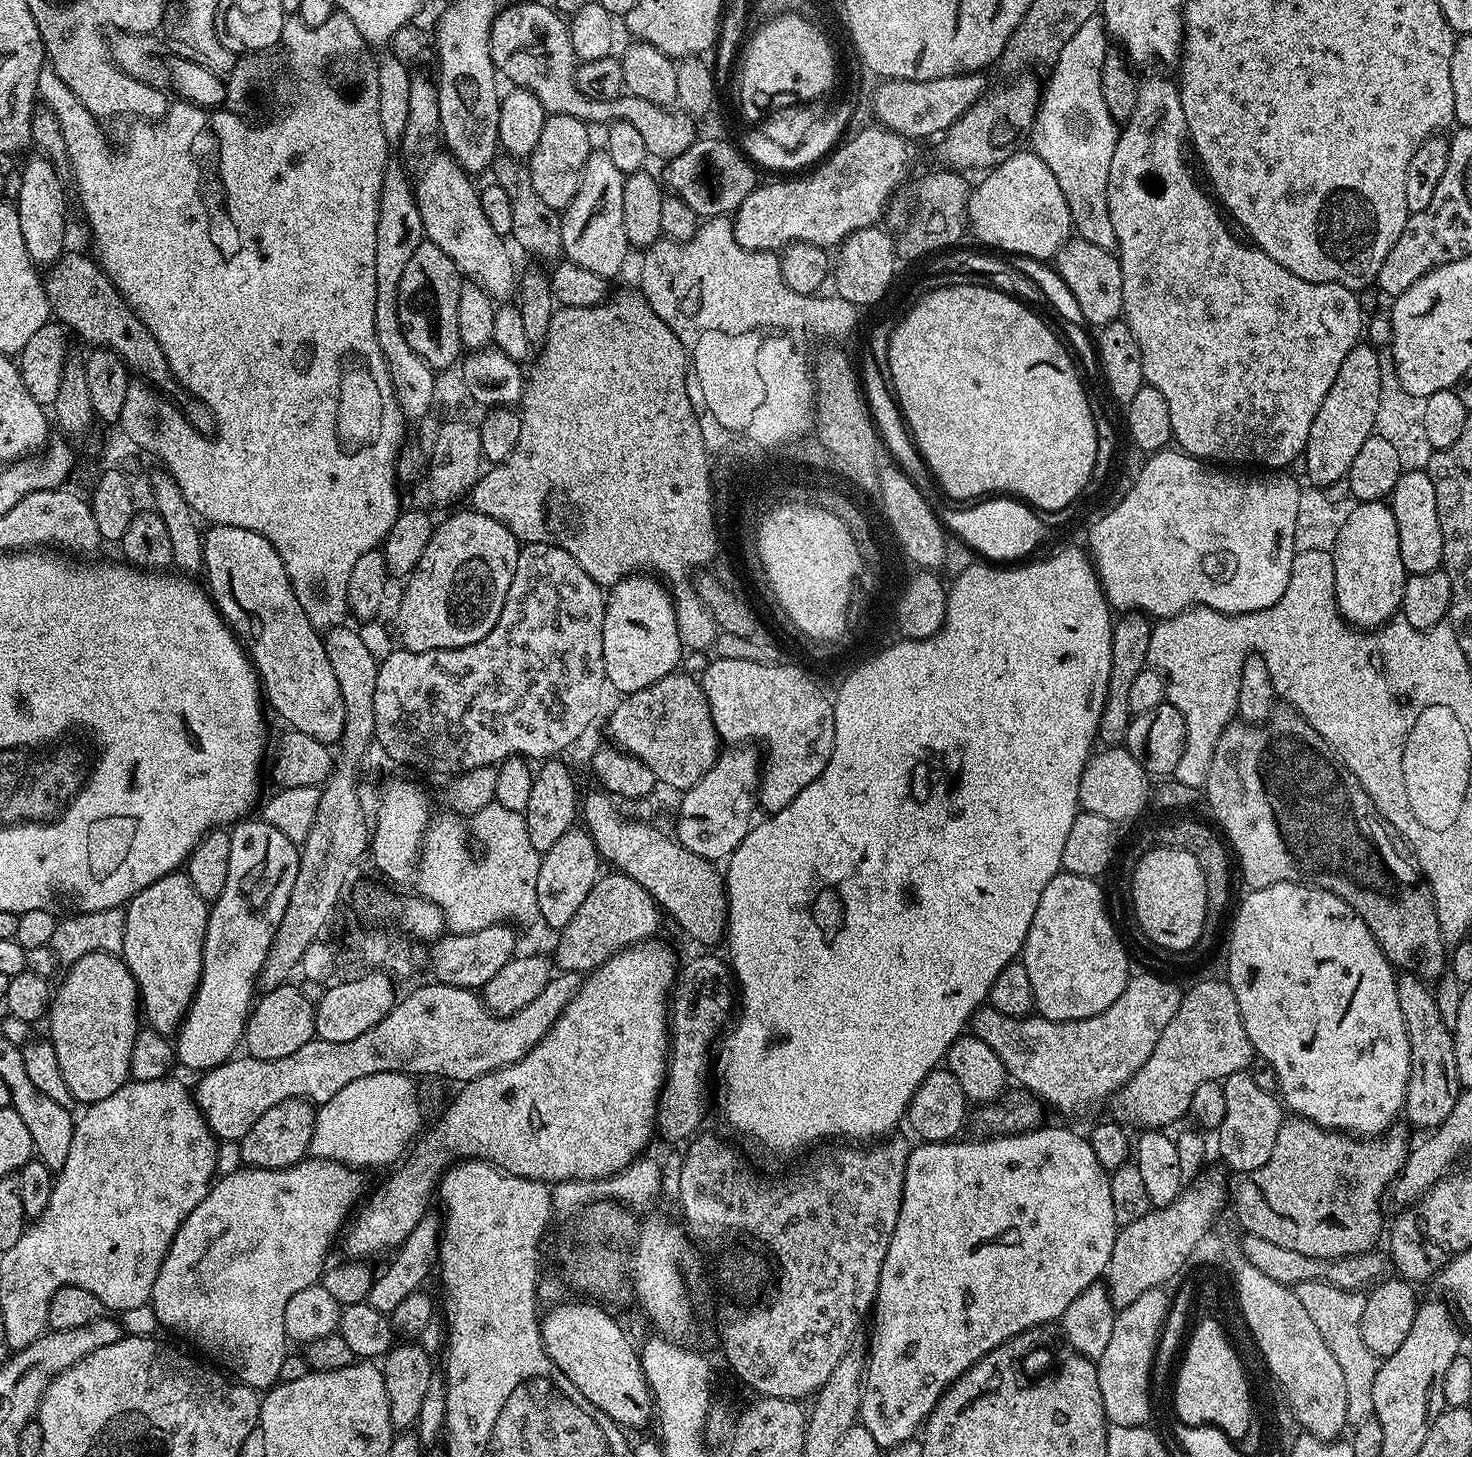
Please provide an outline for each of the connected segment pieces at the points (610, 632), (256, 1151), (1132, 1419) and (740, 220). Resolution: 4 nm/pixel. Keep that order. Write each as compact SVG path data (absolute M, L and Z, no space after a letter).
M637 574L611 585L602 622L604 678L620 694L637 692L681 667L682 645L669 589L655 575Z
M290 1098L270 1106L238 1141L241 1165L249 1168L289 1168L309 1155L317 1109L310 1100Z
M1163 1287L1146 1290L1146 1294L1138 1294L1130 1306L1119 1309L1116 1312L1114 1330L1110 1333L1110 1342L1106 1345L1106 1351L1102 1358L1095 1361L1098 1374L1098 1390L1102 1390L1102 1406L1104 1407L1104 1419L1109 1425L1145 1427L1148 1419L1153 1419L1152 1402L1149 1396L1150 1381L1152 1380L1153 1360L1156 1356L1157 1344L1160 1333L1164 1329L1164 1321L1168 1316L1170 1296L1164 1293Z
M872 122L869 128L862 129L857 136L852 136L849 140L848 138L849 136L827 159L816 164L811 170L791 178L772 178L776 180L770 181L769 184L761 183L746 195L731 217L738 246L751 252L776 252L787 248L791 243L813 244L825 250L832 250L843 244L850 234L879 225L885 219L889 200L896 195L905 183L903 180L908 176L908 163L912 160L911 154L908 153L910 140L907 136L899 136L876 122Z

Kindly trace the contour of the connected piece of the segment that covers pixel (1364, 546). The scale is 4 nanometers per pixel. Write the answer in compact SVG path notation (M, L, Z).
M1378 500L1357 503L1338 531L1332 561L1336 605L1353 629L1378 629L1400 612L1406 573L1398 550L1398 522L1394 522L1394 514L1387 503Z

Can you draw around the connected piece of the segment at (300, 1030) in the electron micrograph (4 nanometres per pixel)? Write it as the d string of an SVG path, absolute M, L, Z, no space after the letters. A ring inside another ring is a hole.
M289 982L269 988L253 1003L248 1014L248 1025L244 1027L243 1047L247 1055L259 1060L287 1058L294 1050L302 1050L306 1042L316 1036L316 1010L313 1001L306 998L303 987Z

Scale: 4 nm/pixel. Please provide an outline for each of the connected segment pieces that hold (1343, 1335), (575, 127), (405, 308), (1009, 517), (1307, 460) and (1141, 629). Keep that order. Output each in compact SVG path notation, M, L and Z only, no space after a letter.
M1311 1280L1295 1285L1298 1302L1306 1306L1306 1314L1314 1326L1318 1326L1318 1334L1322 1334L1322 1342L1330 1346L1330 1354L1338 1362L1346 1377L1346 1414L1348 1424L1355 1426L1374 1416L1374 1374L1378 1367L1378 1357L1362 1342L1362 1310L1366 1310L1366 1295L1363 1291L1347 1292L1345 1288L1335 1288L1322 1280Z
M570 114L549 115L542 126L542 134L538 138L538 146L534 146L532 155L527 157L530 182L534 182L534 191L542 197L546 206L562 210L574 198L578 190L578 182L582 170L586 166L594 144L588 137L589 125L578 118L570 118Z
M427 242L420 244L410 258L406 270L402 270L402 282L398 286L398 318L402 322L402 334L410 342L414 354L421 356L434 370L448 368L459 361L462 345L458 334L458 294L462 277L446 254L438 246Z
M903 314L893 315L877 326L876 337L864 356L864 372L862 368L862 387L883 447L885 444L892 451L891 459L916 483L951 535L953 532L961 536L974 551L981 552L984 555L981 557L989 561L1019 561L1024 558L1019 556L1034 551L1047 536L1055 534L1056 528L1067 522L1069 504L1060 504L1060 508L1044 508L1044 504L1036 504L1032 496L1024 496L1024 492L1016 492L1016 488L984 488L984 492L972 492L972 496L956 496L956 492L948 492L948 484L944 484L944 480L940 480L940 472L932 468L928 452L920 448L920 436L916 436L916 428L912 428L912 420L908 420L908 408L904 408L900 388L896 388L896 376L892 376L892 340L896 340L900 324L904 324Z
M1358 342L1346 354L1330 394L1322 398L1314 426L1310 426L1310 438L1306 438L1302 465L1308 471L1309 485L1325 490L1345 479L1362 442L1374 435L1375 414L1378 413L1379 387L1382 385L1382 360L1377 349L1368 342Z
M1125 613L1112 625L1110 642L1110 682L1106 682L1106 702L1102 706L1102 718L1096 731L1099 743L1104 746L1120 746L1128 739L1128 728L1132 725L1130 690L1138 674L1149 667L1151 621L1143 613Z

